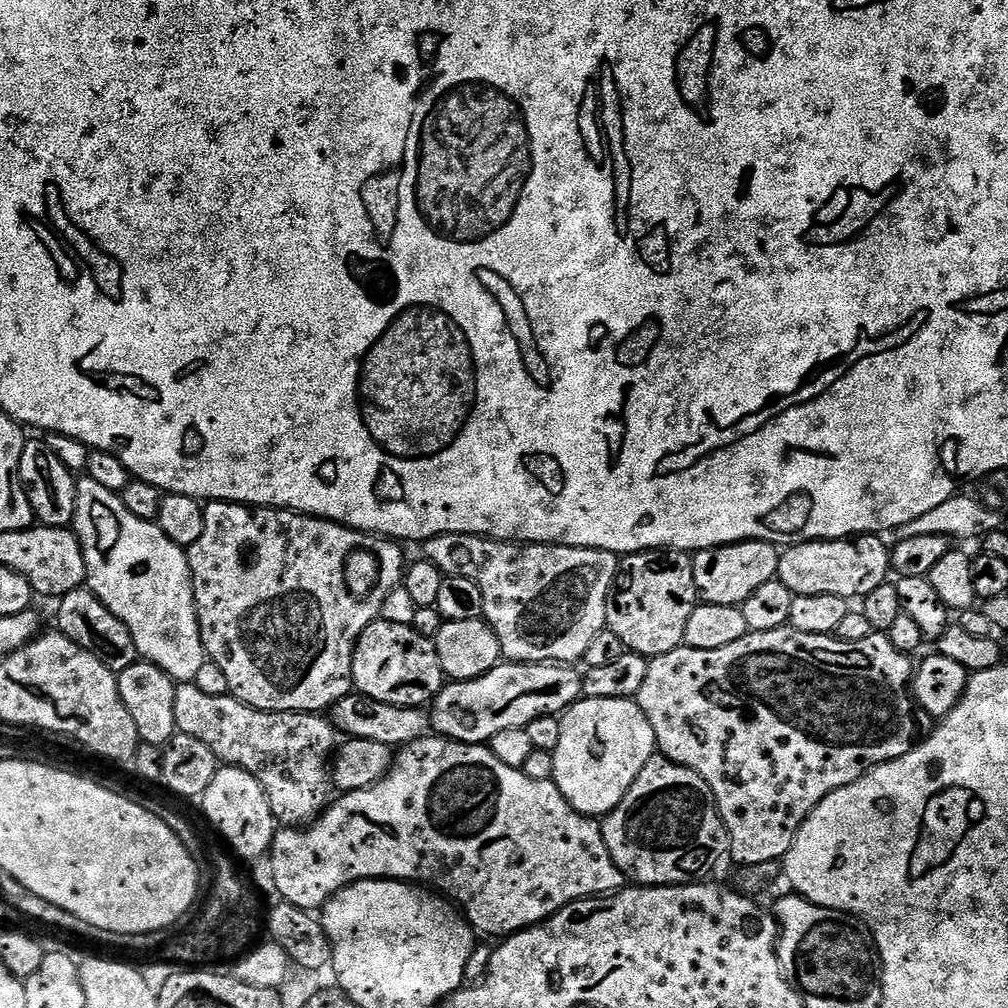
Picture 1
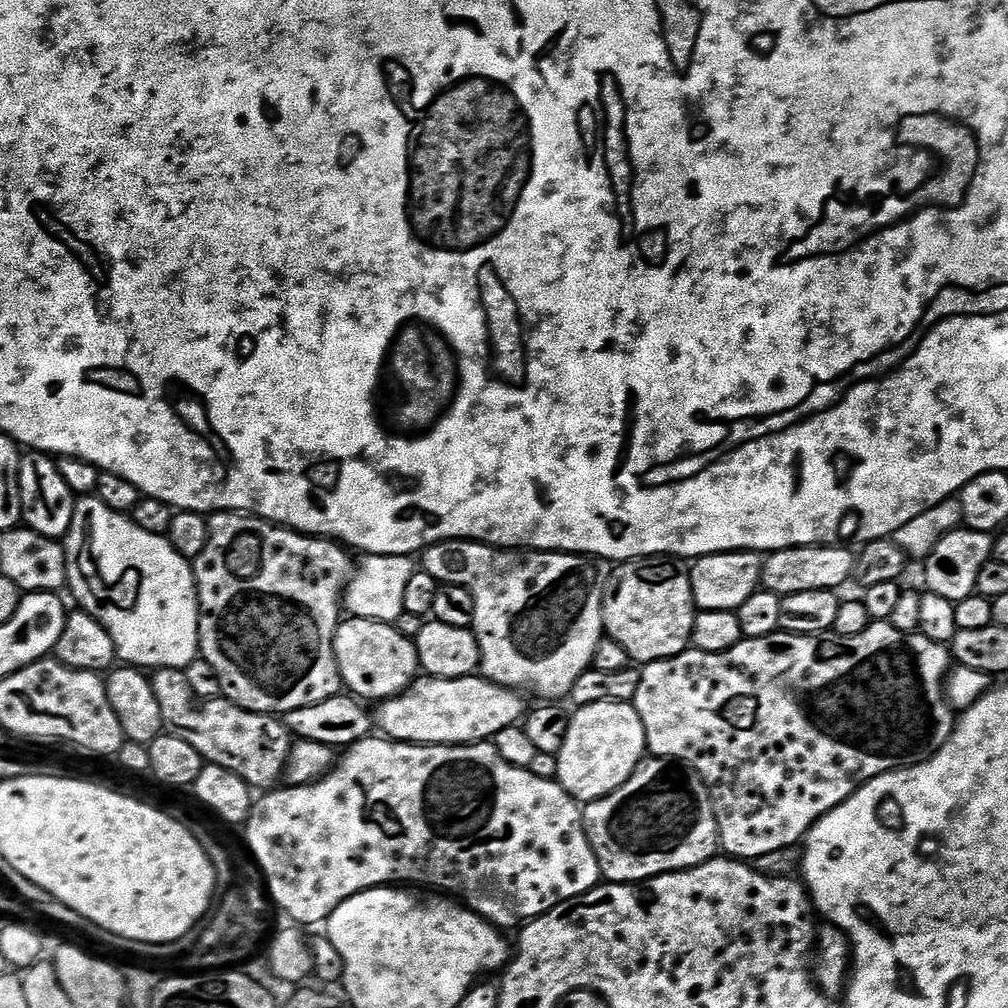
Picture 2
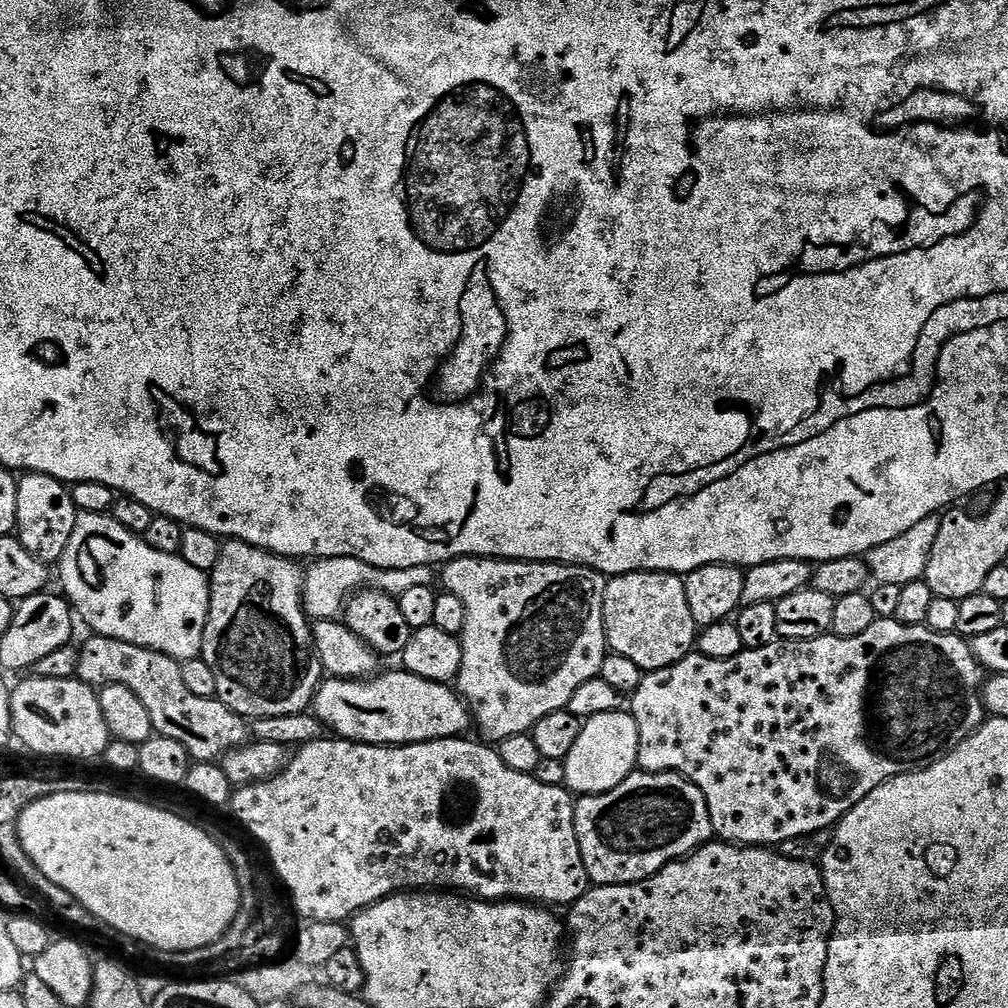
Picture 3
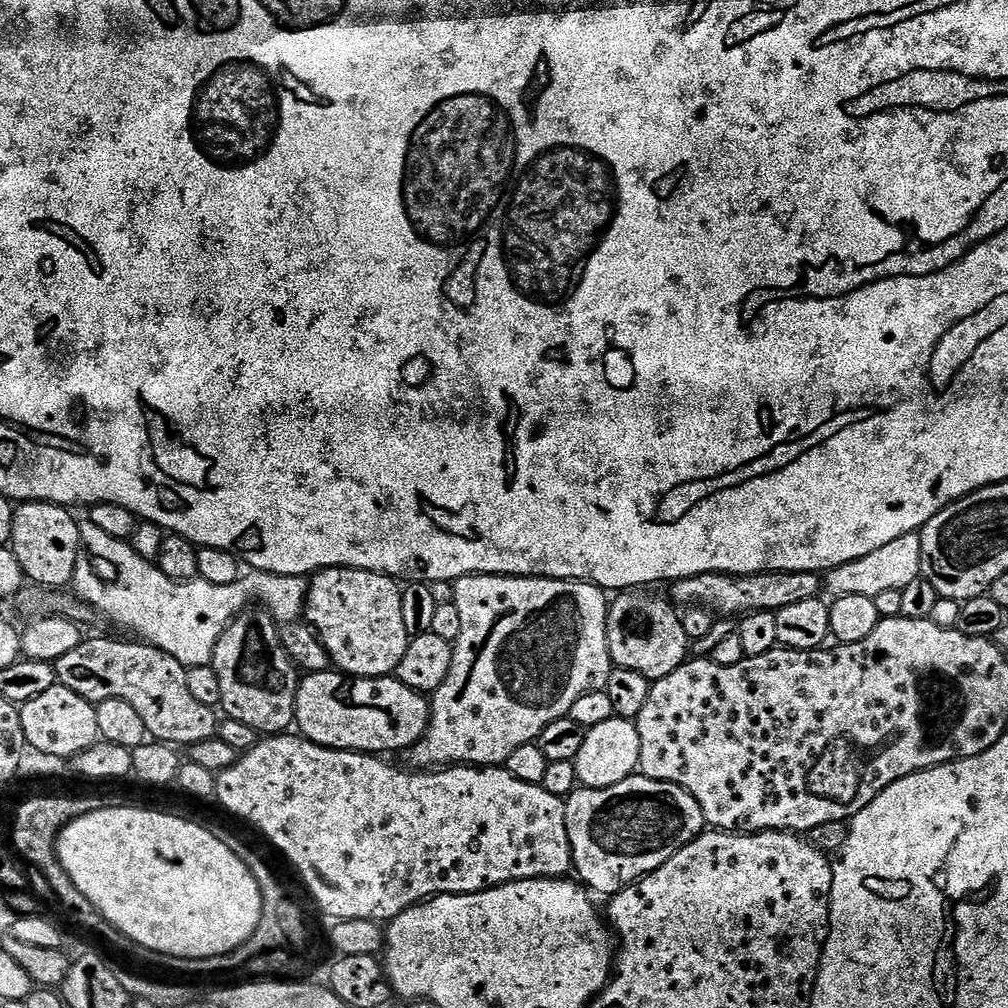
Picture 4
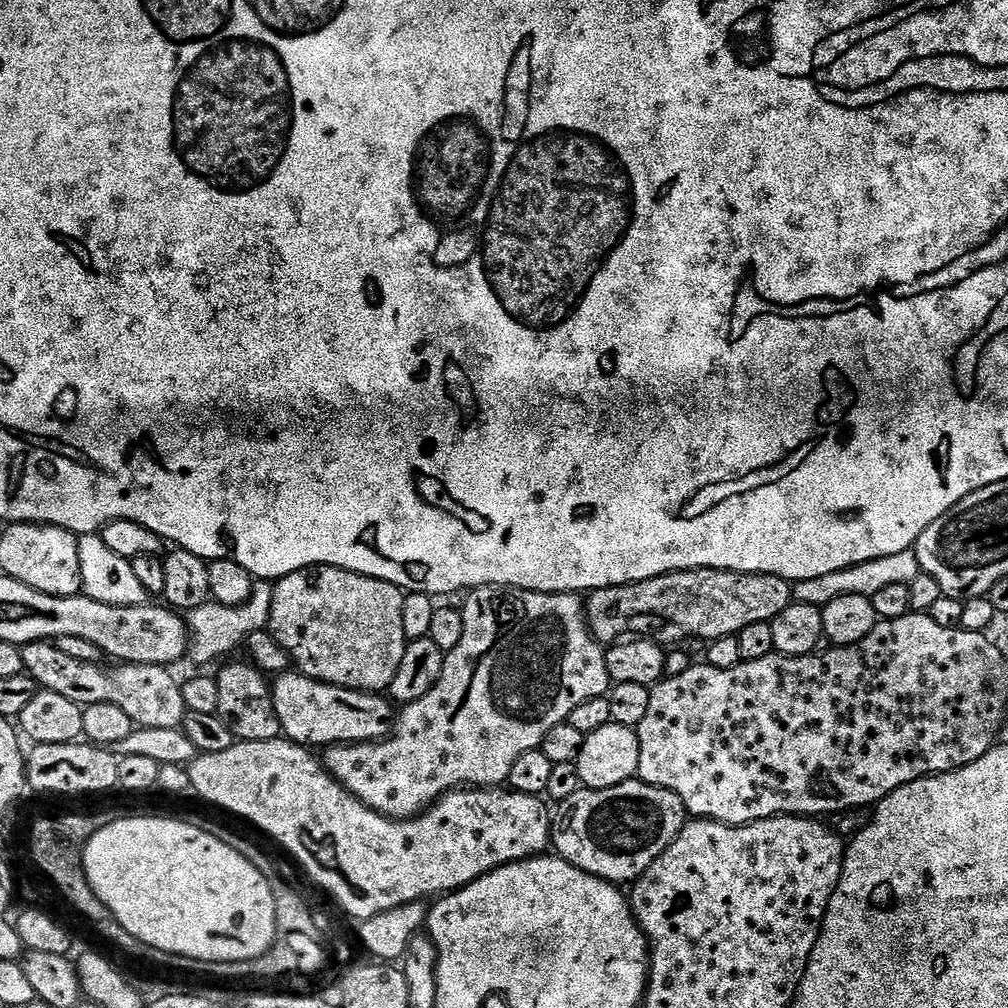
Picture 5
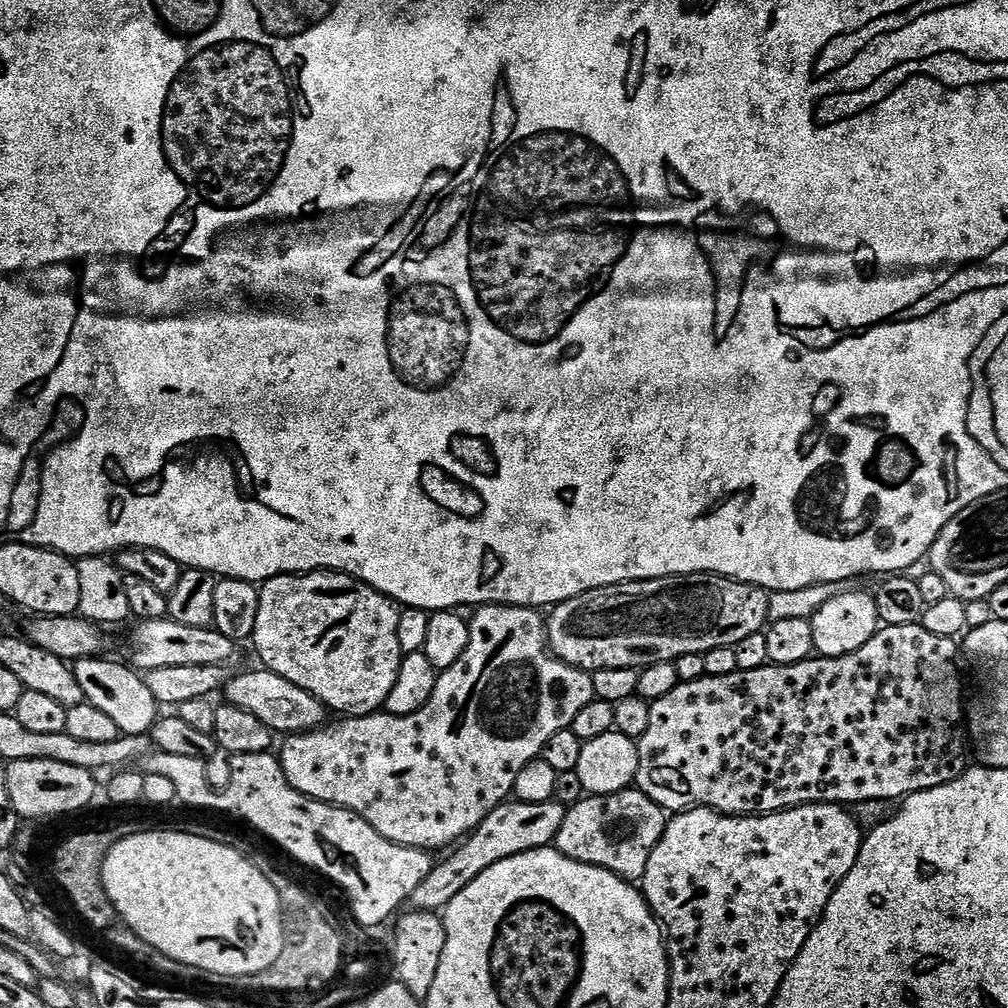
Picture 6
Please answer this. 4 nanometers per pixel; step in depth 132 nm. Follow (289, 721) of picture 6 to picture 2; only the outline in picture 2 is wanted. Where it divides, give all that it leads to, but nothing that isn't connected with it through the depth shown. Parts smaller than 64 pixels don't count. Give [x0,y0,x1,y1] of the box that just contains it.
[374,674,525,744]

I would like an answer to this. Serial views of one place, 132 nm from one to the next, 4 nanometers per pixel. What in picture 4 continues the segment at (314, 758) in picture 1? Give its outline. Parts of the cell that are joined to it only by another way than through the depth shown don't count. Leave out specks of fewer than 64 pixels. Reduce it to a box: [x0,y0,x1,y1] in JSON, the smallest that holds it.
[55,636,217,746]

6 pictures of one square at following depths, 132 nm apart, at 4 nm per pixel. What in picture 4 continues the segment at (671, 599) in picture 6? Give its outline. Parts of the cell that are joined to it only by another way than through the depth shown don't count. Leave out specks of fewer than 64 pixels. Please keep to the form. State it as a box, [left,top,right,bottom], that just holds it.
[671,572,822,617]

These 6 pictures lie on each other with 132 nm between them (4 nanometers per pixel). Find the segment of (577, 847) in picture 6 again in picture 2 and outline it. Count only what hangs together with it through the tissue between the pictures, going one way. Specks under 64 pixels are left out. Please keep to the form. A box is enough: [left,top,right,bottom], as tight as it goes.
[583,758,720,884]

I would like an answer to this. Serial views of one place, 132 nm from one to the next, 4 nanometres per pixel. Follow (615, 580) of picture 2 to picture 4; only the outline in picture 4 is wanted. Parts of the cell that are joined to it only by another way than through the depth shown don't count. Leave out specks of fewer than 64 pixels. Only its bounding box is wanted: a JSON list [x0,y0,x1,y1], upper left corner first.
[606,591,690,682]

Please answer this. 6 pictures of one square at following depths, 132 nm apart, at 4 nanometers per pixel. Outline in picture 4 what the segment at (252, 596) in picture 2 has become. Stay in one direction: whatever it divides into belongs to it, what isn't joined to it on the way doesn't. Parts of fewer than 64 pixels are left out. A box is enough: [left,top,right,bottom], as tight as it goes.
[188,610,302,734]

